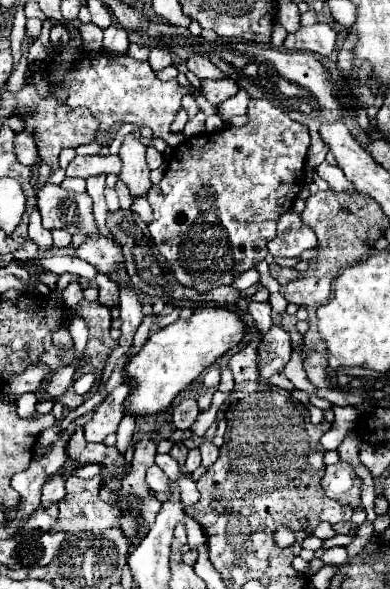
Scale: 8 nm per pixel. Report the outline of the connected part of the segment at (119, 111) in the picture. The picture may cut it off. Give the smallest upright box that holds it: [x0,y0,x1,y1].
[65,54,201,156]

